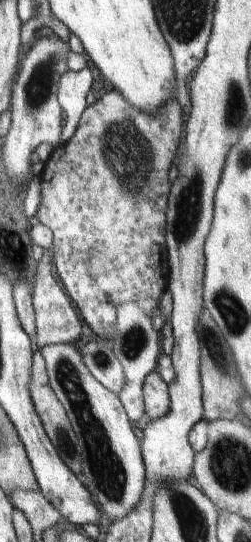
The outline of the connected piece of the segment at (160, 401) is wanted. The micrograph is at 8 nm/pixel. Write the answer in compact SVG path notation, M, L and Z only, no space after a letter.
M148 373L142 383L142 399L144 399L144 413L154 421L168 413L170 397L168 385L160 379L158 373Z

